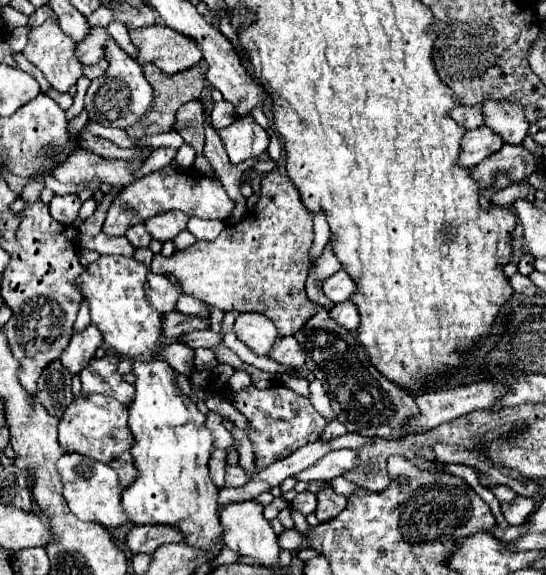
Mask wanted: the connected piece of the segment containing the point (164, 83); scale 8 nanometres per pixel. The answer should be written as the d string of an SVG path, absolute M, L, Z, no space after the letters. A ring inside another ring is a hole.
M201 61L181 73L175 73L175 75L165 75L161 71L157 71L157 67L153 65L145 65L143 67L143 73L145 73L145 79L149 81L149 85L153 87L153 101L149 105L149 109L145 111L145 117L141 117L139 123L127 127L127 135L137 139L137 137L143 137L143 135L157 135L157 133L167 133L173 129L175 125L175 113L181 105L193 101L193 99L199 99L201 93L203 93L203 83L205 83L205 73L207 73L207 65Z

